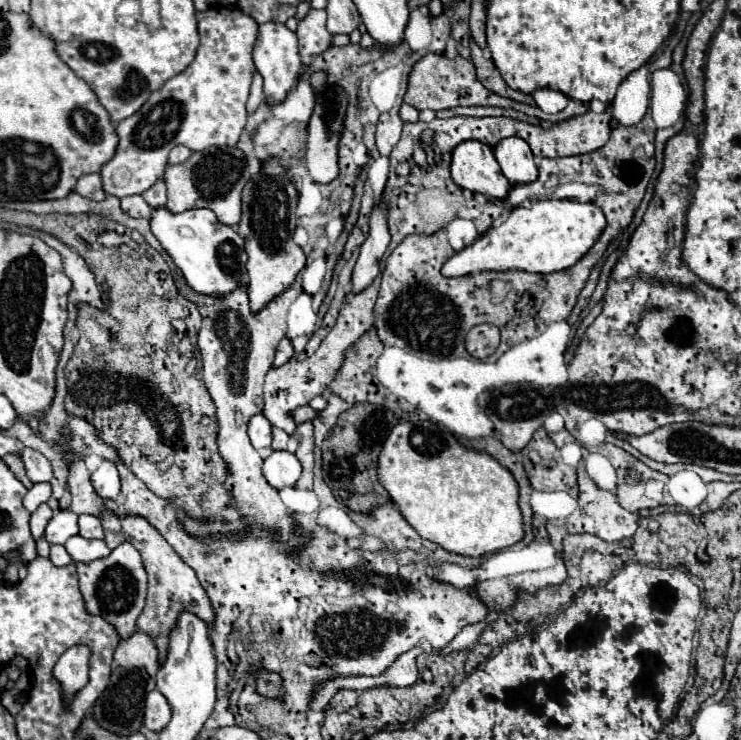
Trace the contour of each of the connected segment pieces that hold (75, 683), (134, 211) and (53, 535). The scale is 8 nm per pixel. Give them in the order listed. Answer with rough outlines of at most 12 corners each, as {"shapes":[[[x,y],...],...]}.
{"shapes":[[[73,645],[55,663],[53,677],[69,705],[89,683],[91,647]],[[141,195],[121,199],[121,209],[129,217],[149,217],[149,205]],[[57,511],[45,529],[49,543],[79,535],[77,515]]]}

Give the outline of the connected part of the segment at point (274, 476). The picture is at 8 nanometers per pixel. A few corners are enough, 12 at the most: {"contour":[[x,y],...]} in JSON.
{"contour":[[273,451],[263,475],[273,489],[293,487],[301,465],[293,453]]}

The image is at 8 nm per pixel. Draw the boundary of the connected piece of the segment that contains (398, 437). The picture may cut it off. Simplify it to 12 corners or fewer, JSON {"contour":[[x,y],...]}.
{"contour":[[401,421],[379,481],[409,525],[483,557],[525,537],[519,485],[433,421]]}

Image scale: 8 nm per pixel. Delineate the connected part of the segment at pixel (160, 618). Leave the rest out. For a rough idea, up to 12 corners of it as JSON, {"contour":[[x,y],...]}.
{"contour":[[103,511],[105,543],[131,543],[149,577],[137,629],[159,667],[179,613],[211,631],[215,611],[195,571],[143,517]]}

